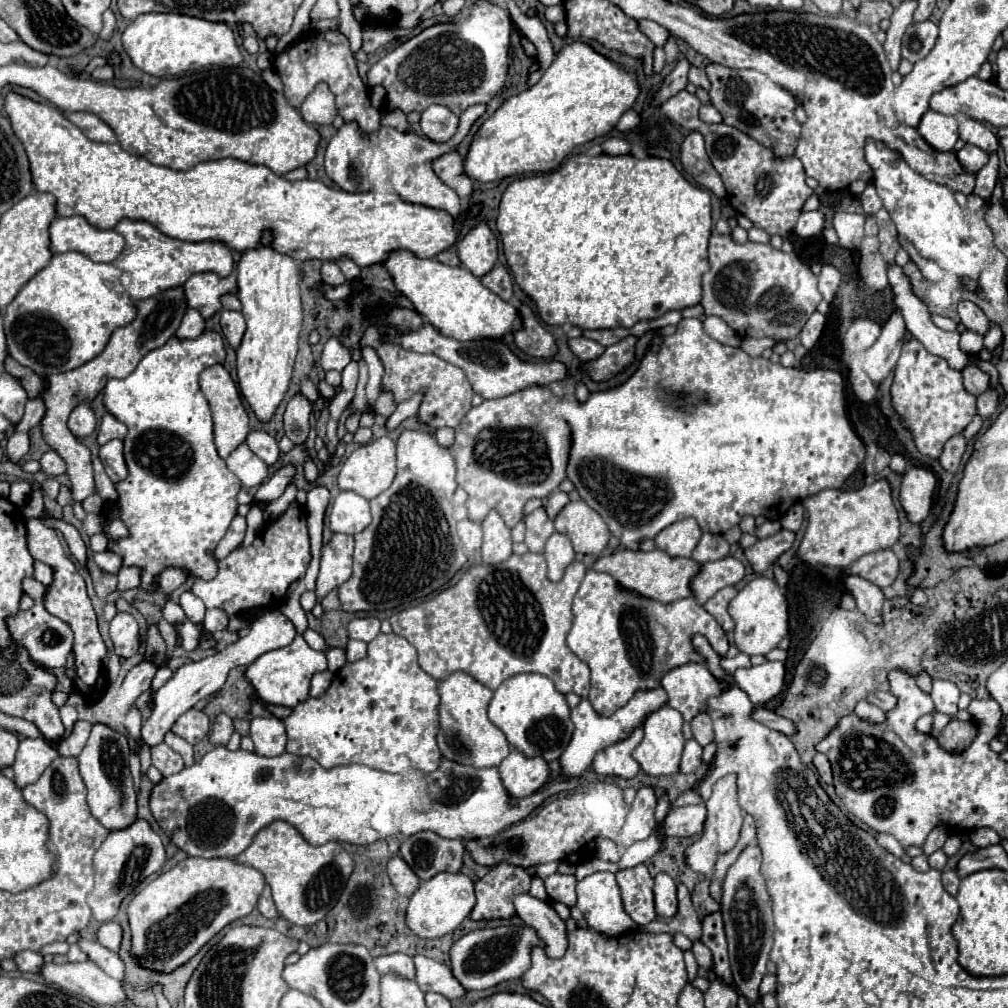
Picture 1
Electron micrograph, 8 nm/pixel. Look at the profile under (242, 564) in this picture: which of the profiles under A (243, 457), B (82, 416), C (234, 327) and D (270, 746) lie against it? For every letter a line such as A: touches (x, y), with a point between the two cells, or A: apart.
A: apart
B: apart
C: apart
D: apart

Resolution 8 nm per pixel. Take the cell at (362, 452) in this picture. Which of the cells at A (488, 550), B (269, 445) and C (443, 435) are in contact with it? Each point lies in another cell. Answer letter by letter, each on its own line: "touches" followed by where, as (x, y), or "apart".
A: apart
B: apart
C: apart

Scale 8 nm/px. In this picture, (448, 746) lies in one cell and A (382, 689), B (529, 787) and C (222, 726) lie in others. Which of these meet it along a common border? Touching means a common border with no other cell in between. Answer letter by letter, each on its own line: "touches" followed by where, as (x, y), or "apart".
A: touches (438, 719)
B: touches (505, 757)
C: apart

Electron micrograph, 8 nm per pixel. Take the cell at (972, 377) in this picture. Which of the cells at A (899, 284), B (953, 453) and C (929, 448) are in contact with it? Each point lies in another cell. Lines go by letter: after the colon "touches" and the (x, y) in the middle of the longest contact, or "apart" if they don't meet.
A: touches (979, 369)
B: apart
C: touches (965, 388)

